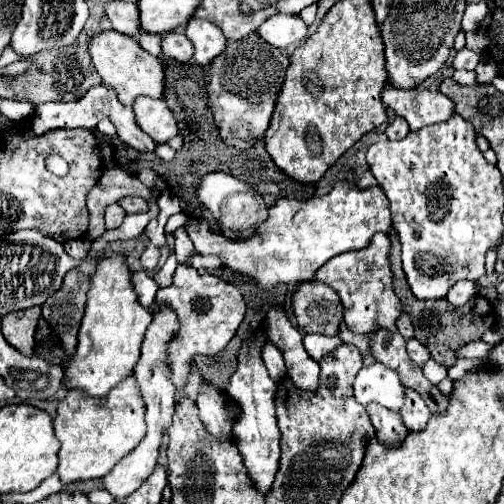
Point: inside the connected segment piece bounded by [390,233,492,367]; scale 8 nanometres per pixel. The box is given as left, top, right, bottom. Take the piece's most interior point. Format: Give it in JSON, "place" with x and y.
{"place":[442,329]}

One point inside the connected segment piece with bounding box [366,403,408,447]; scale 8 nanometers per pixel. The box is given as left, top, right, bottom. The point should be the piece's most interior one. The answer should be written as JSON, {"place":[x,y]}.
{"place":[390,430]}

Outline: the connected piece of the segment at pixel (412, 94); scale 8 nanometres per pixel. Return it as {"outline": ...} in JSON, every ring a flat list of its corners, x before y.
{"outline":[[386,83,382,89,382,101,396,115,404,117,414,131,446,121,454,115,454,103,438,89,398,89,392,83]]}

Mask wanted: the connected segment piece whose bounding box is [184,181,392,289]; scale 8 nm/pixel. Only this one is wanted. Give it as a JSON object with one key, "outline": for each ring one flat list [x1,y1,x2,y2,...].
{"outline":[[338,181,332,191,322,197,276,201,270,209,270,219,262,223,254,239,238,243,222,239,222,235,212,233,208,223,200,219,190,219,184,229,200,255,218,255,230,269,250,275,262,289,272,289,278,283,310,281,328,259,368,247,374,233,390,235,392,223,388,199,378,185,358,189,350,181]]}

